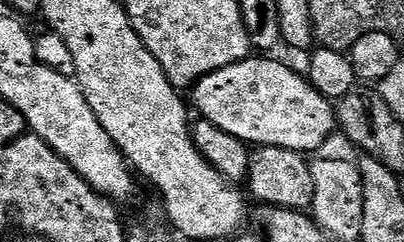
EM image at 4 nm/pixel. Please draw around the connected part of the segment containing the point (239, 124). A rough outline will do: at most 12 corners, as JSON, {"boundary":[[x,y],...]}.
{"boundary":[[250,58],[191,89],[249,146],[310,154],[337,128],[304,75]]}

